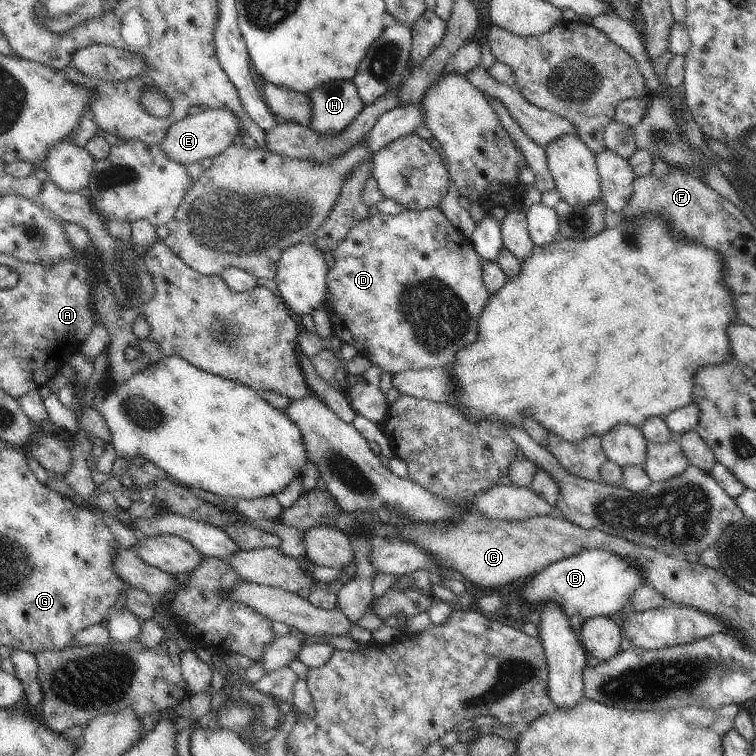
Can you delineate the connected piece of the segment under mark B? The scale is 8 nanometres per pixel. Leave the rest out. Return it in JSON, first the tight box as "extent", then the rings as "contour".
{"extent":[522,549,644,621],"contour":[[[588,549],[579,555],[556,561],[533,576],[522,592],[529,608],[540,610],[549,601],[561,606],[568,617],[579,616],[583,621],[592,617],[609,617],[621,612],[632,593],[644,584],[641,571],[630,559],[623,559],[608,550]]]}

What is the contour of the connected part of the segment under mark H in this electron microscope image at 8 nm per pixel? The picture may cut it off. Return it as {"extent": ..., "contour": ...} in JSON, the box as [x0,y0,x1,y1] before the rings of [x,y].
{"extent":[309,81,365,134],"contour":[[[330,81],[309,95],[313,104],[312,129],[328,134],[343,131],[365,107],[354,81]]]}

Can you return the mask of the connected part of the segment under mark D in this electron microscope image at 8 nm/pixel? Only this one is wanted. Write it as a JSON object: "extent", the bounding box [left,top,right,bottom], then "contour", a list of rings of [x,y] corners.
{"extent":[326,207,491,373],"contour":[[[439,207],[422,209],[421,211],[402,211],[397,215],[377,213],[357,222],[347,237],[331,252],[330,267],[327,272],[327,302],[326,310],[331,320],[332,333],[343,344],[350,344],[356,348],[358,354],[366,357],[373,365],[382,367],[384,371],[399,373],[408,369],[432,370],[436,367],[452,366],[455,354],[476,342],[479,335],[479,318],[486,308],[491,294],[488,292],[483,281],[483,258],[476,252],[469,236],[458,230]]]}

